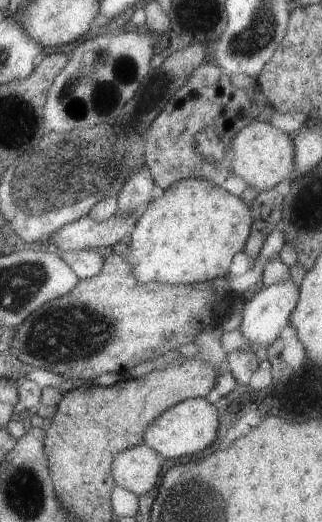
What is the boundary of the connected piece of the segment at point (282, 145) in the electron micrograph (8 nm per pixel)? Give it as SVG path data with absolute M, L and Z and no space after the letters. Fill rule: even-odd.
M253 119L231 139L232 174L243 179L250 187L262 190L274 188L276 183L291 179L294 171L294 145L290 135L268 122Z

